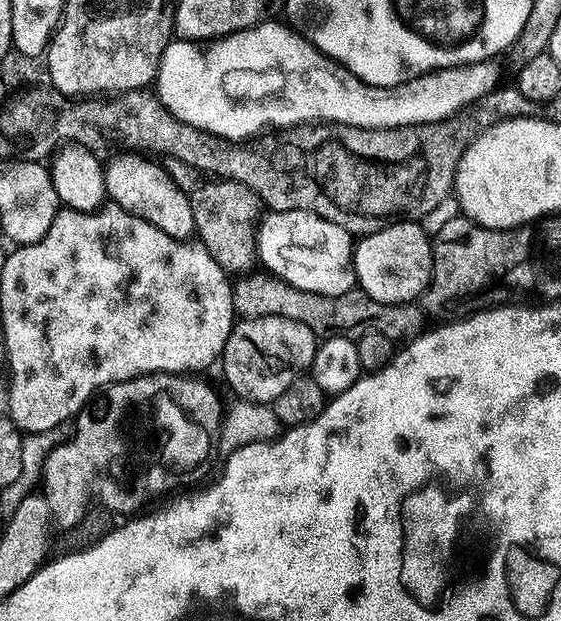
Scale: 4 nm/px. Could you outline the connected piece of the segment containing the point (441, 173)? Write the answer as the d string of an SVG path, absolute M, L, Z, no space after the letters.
M53 86L45 87L32 89L18 104L19 157L45 161L63 142L79 144L96 153L101 153L102 148L114 147L137 150L158 158L188 162L188 166L199 173L207 172L210 178L240 182L256 193L271 212L313 212L328 222L336 222L336 226L351 234L375 232L400 220L421 221L428 210L434 209L439 202L444 202L446 196L451 195L454 175L464 150L485 128L491 128L501 120L514 120L518 116L538 116L540 112L539 104L524 98L516 86L498 86L492 92L485 92L476 103L438 122L388 130L364 130L343 124L299 124L293 128L267 131L257 139L235 142L225 140L223 136L208 134L208 130L188 126L188 122L180 122L150 90L137 88L105 98L71 98Z

